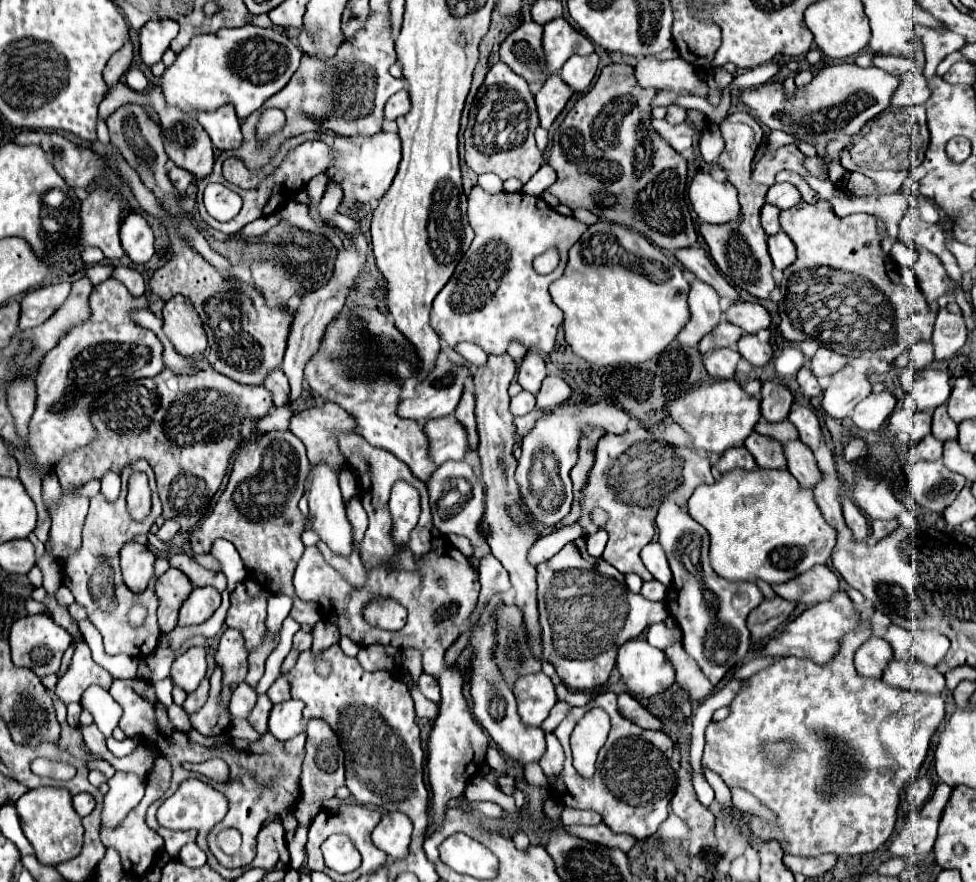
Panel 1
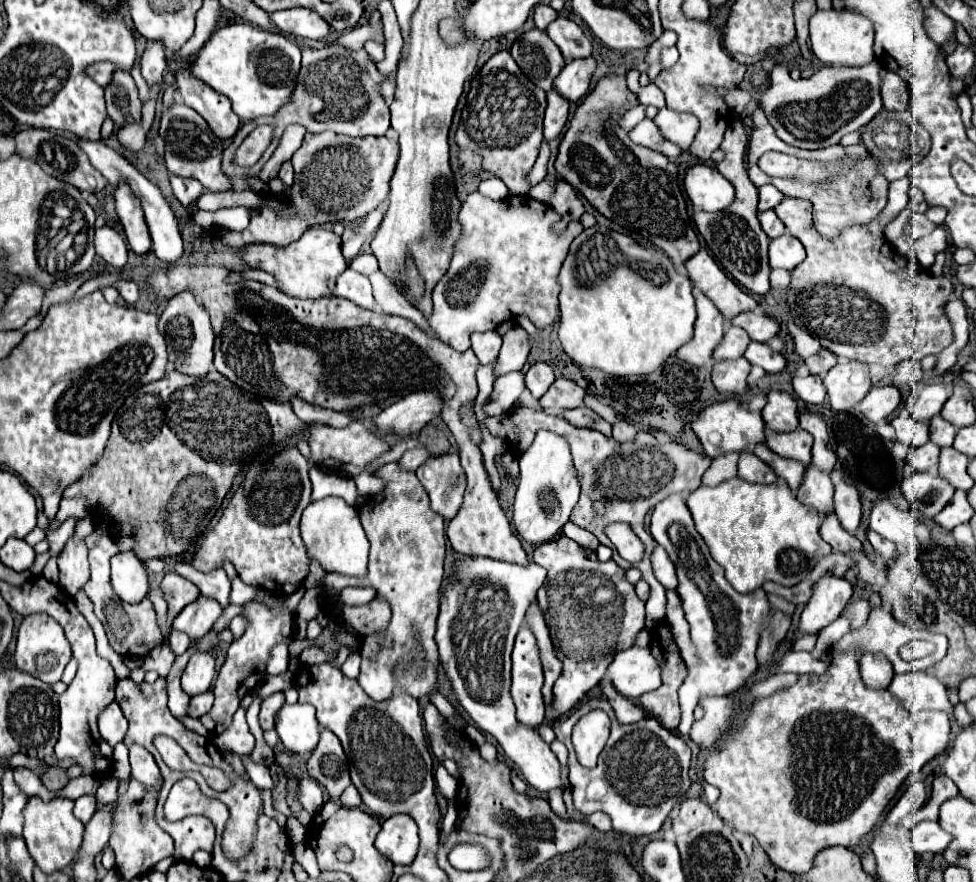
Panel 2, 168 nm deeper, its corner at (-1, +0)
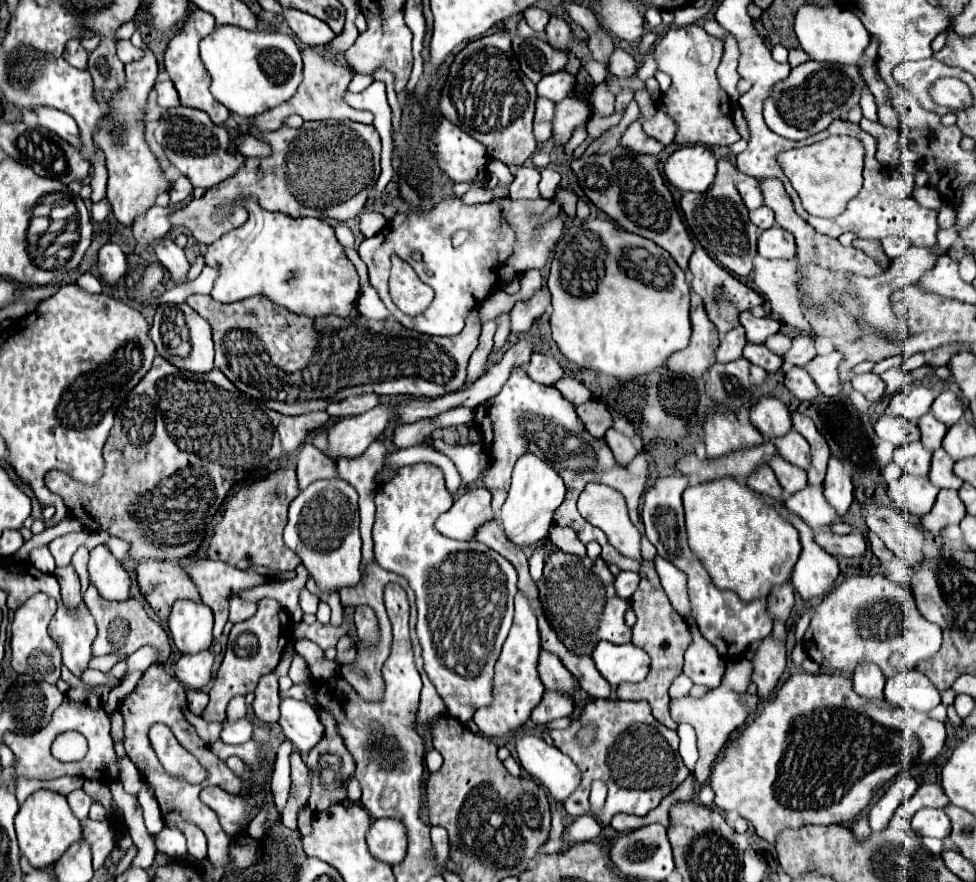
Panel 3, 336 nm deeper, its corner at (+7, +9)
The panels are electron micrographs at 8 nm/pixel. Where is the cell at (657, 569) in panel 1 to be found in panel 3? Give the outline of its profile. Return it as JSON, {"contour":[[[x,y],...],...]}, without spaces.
{"contour":[[[660,556],[654,558],[654,568],[656,568],[656,574],[658,574],[658,578],[660,578],[660,584],[662,584],[664,592],[668,594],[674,610],[676,610],[680,616],[684,616],[686,620],[692,620],[684,572],[680,572],[676,566],[672,566],[672,562],[668,562],[668,560],[660,558]]]}

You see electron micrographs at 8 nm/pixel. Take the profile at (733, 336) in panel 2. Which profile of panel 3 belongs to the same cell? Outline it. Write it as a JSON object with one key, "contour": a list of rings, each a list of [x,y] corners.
{"contour":[[[736,326],[730,332],[726,332],[720,340],[720,346],[716,350],[716,360],[718,362],[732,362],[736,358],[742,356],[742,348],[746,344],[746,336],[744,336],[744,328]]]}

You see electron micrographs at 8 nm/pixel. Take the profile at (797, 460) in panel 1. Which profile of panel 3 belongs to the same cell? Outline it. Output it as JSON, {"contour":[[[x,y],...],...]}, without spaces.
{"contour":[[[806,484],[806,488],[790,494],[784,500],[784,506],[798,514],[814,530],[826,530],[836,518],[836,510],[832,510],[824,498],[824,488],[814,484]]]}

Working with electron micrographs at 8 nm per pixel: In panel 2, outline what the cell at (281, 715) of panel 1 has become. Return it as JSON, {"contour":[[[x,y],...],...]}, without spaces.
{"contour":[[[286,703],[276,715],[276,731],[288,751],[310,755],[320,741],[316,709],[312,705]]]}

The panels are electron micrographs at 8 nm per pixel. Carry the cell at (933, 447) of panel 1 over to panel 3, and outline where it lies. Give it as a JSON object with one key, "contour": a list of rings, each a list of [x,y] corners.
{"contour":[[[908,442],[894,450],[894,462],[908,474],[928,474],[930,452],[922,446],[922,442]]]}

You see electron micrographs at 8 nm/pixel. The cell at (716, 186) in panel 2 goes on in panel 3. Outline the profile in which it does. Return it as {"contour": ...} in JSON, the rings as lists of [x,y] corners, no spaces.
{"contour":[[[708,146],[678,148],[664,164],[664,174],[682,192],[706,192],[714,182],[716,156]]]}

